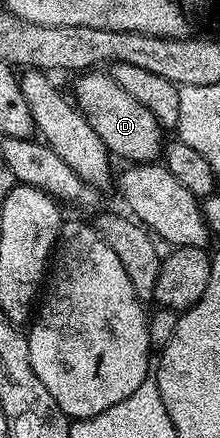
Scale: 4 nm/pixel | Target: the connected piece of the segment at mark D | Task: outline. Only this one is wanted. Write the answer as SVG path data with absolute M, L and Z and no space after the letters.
M101 68L76 75L77 83L73 86L72 101L81 115L99 132L99 140L109 149L110 155L129 158L130 163L157 162L163 154L163 128L159 120L151 112L151 108L143 108L127 88L123 88L113 79L112 73Z

